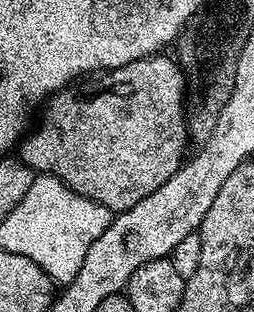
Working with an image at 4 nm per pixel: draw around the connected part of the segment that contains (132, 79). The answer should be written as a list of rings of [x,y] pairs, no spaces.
[[[166,54],[145,56],[143,60],[128,62],[119,68],[111,68],[110,71],[101,73],[97,78],[82,78],[77,82],[71,82],[62,91],[55,92],[49,100],[41,105],[42,117],[39,118],[34,132],[32,128],[21,137],[22,155],[20,155],[20,160],[35,173],[59,176],[73,192],[89,200],[100,202],[100,206],[110,209],[111,213],[117,214],[128,210],[132,206],[136,206],[136,202],[140,202],[140,198],[148,198],[148,194],[152,194],[152,190],[164,186],[164,182],[168,182],[168,178],[172,178],[172,174],[176,174],[184,163],[182,151],[186,148],[186,140],[188,141],[186,112],[184,111],[184,97],[187,91],[186,81],[181,68],[178,67],[177,59],[170,57],[169,60]]]

